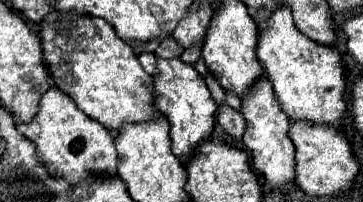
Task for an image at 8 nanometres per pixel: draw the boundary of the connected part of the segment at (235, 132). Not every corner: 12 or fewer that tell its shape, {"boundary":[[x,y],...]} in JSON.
{"boundary":[[224,104],[218,110],[218,124],[230,140],[242,140],[246,120]]}

